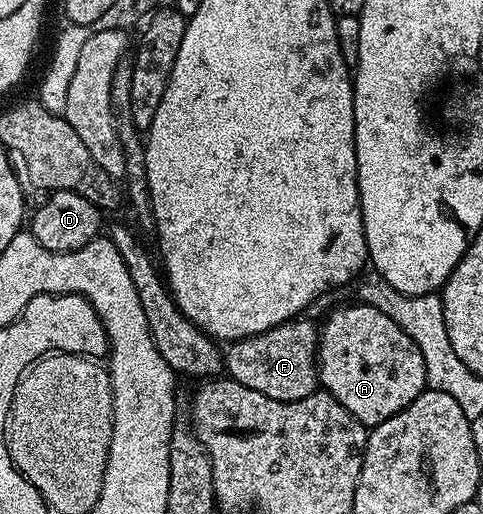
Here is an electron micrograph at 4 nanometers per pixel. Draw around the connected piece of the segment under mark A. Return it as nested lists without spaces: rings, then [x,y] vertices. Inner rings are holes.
[[[373,306],[337,310],[319,330],[319,382],[333,399],[367,428],[378,426],[426,389],[425,361],[404,332]]]

